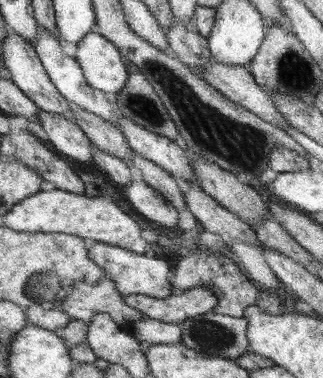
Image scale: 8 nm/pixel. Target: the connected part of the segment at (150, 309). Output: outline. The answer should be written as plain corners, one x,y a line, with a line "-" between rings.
196,286
184,290
180,295
172,294
160,299
148,295
127,295
124,296
124,303
145,317
177,324
196,315
212,312
217,305
212,290

